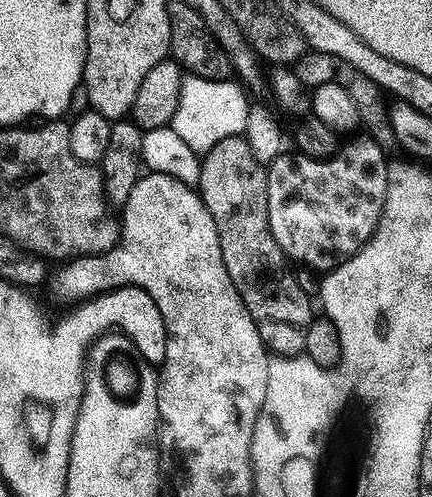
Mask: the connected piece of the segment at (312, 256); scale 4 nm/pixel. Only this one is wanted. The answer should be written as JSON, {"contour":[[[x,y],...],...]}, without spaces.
{"contour":[[[364,136],[349,139],[354,141],[347,142],[334,157],[304,157],[306,154],[301,151],[281,151],[274,161],[268,162],[269,226],[275,243],[279,243],[290,262],[302,261],[301,265],[310,271],[328,271],[351,259],[373,238],[385,202],[389,161],[384,151],[373,142],[376,140],[372,136]]]}

